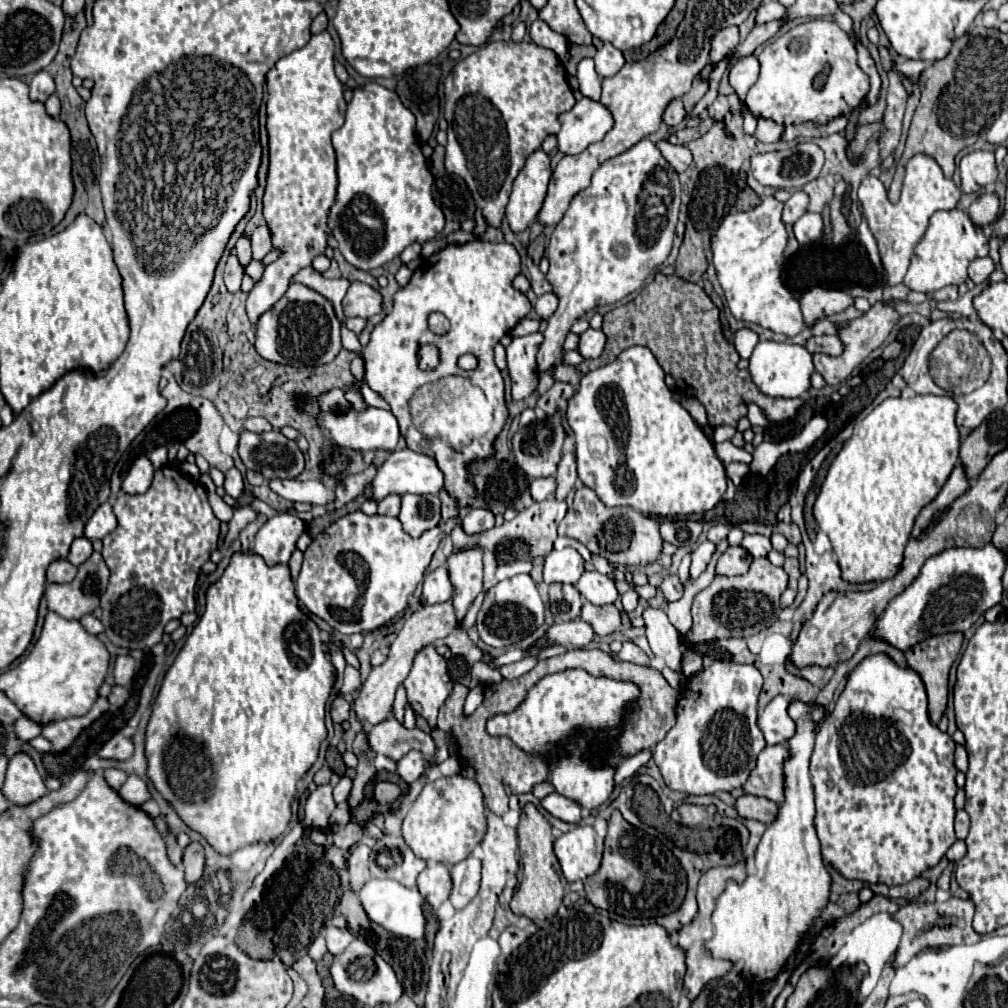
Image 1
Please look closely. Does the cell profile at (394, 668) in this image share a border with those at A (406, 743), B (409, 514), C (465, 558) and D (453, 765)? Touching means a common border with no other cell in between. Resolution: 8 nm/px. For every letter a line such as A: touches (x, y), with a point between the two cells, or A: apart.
A: touches (379, 721)
B: apart
C: touches (454, 613)
D: apart

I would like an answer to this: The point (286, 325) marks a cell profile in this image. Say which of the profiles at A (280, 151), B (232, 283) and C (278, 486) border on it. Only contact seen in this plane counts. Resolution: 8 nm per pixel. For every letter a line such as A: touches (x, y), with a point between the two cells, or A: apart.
A: touches (273, 305)
B: apart
C: apart

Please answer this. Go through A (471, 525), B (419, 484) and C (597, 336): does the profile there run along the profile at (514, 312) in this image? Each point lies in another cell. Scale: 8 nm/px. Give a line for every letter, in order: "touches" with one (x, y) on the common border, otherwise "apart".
A: touches (469, 508)
B: touches (430, 457)
C: apart

